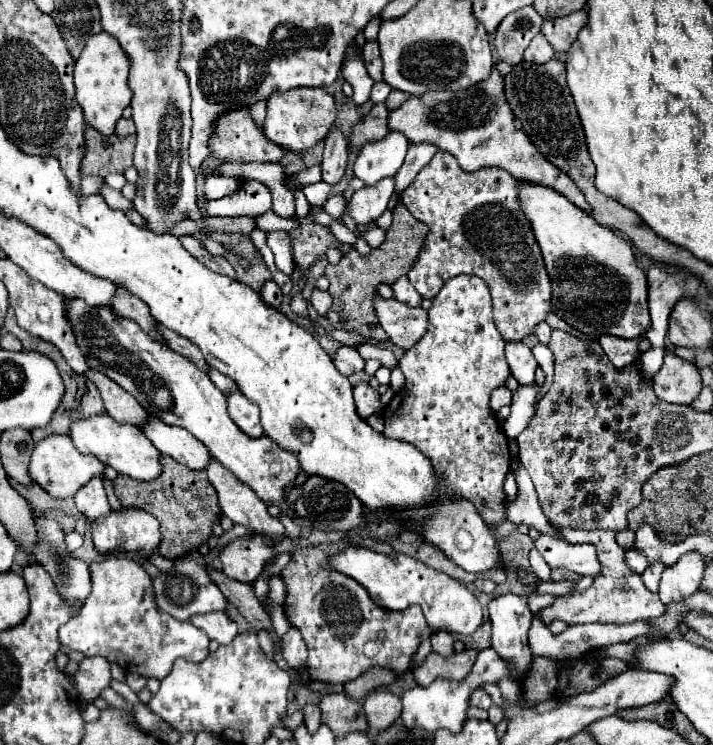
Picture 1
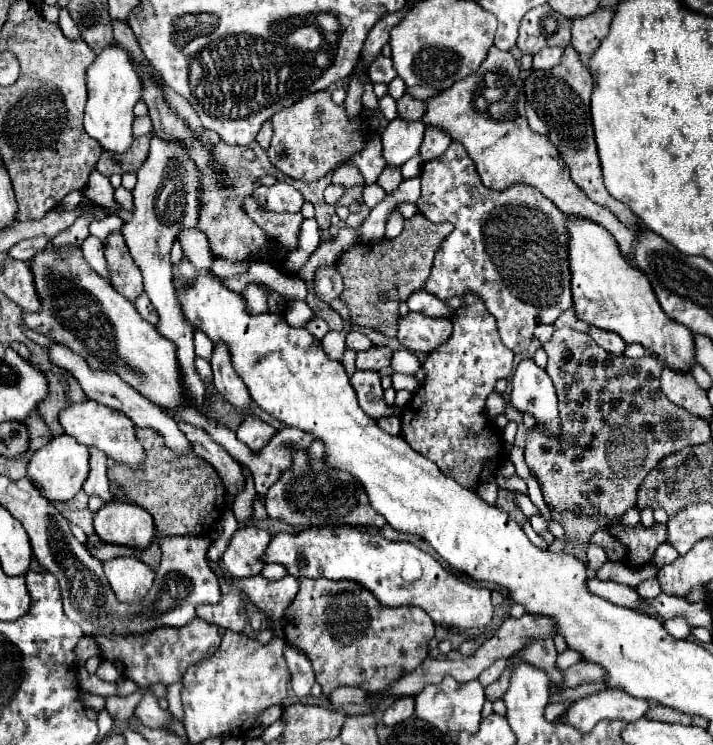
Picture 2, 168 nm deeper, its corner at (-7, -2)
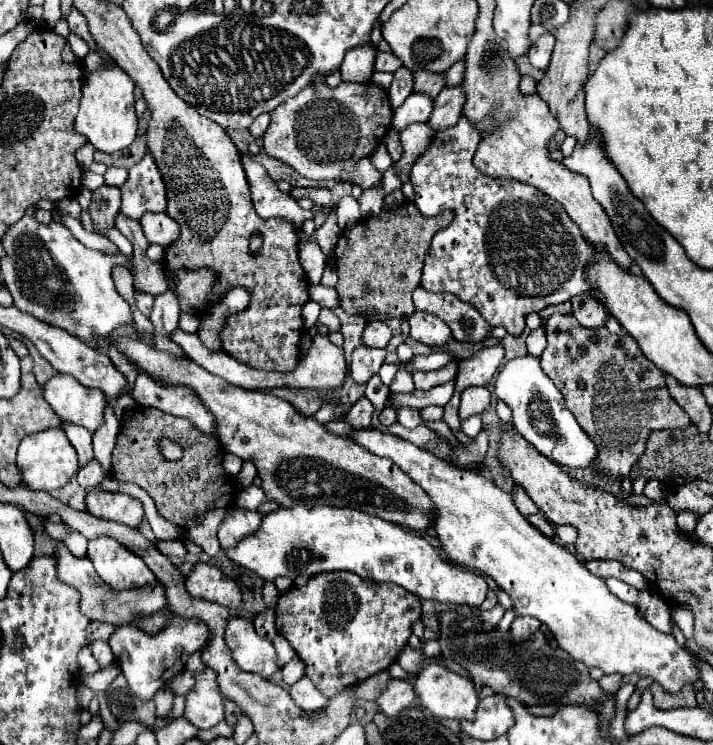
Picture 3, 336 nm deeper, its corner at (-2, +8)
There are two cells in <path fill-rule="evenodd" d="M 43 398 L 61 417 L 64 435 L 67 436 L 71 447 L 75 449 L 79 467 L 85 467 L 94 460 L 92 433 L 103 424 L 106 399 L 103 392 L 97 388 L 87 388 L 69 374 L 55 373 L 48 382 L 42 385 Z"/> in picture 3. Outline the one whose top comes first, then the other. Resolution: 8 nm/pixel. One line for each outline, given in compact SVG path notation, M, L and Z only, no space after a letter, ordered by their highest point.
M55 373L42 391L62 422L83 426L91 433L103 424L106 395L99 389L87 388L69 374Z
M62 422L60 427L71 443L71 447L75 449L79 467L85 467L94 460L92 433L87 428L67 422Z

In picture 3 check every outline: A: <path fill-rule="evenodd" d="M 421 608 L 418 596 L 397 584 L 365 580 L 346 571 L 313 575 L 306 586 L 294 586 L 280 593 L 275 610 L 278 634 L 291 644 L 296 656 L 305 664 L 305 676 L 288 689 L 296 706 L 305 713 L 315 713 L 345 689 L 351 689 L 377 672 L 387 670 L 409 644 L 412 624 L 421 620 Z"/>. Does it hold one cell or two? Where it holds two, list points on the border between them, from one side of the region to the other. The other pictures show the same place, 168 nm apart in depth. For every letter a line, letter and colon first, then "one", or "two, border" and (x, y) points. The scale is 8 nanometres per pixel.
A: two, border (305, 676), (326, 697), (330, 698)

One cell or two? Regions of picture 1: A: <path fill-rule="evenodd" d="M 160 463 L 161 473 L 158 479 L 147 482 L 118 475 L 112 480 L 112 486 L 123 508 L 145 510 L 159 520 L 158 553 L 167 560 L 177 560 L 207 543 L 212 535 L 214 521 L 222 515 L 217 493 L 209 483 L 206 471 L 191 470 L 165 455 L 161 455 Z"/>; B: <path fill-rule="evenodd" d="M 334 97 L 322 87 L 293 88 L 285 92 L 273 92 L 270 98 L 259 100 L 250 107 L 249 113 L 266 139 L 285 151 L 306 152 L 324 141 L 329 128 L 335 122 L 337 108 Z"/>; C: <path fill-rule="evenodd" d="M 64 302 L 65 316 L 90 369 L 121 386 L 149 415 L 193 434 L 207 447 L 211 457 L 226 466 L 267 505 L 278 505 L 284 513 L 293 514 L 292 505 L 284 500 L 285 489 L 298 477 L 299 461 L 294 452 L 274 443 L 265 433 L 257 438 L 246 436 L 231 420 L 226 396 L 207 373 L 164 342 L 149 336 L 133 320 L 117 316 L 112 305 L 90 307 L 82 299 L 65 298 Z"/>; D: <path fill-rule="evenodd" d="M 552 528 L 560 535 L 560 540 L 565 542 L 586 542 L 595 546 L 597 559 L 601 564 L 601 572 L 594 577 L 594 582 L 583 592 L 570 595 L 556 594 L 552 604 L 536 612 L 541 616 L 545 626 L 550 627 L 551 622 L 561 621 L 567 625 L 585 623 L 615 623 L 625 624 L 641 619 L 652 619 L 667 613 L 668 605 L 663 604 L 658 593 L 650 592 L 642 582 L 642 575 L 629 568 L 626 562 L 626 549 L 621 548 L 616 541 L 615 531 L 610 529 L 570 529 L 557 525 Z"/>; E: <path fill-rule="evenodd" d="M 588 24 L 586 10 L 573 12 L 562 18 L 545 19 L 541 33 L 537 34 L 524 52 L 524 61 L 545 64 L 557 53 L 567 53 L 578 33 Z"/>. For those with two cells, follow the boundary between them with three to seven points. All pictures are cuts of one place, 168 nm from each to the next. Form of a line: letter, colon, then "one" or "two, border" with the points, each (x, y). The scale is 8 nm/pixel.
A: one
B: two, border (266, 101), (265, 115), (263, 128)
C: one
D: one
E: two, border (541, 33), (548, 43), (556, 53)

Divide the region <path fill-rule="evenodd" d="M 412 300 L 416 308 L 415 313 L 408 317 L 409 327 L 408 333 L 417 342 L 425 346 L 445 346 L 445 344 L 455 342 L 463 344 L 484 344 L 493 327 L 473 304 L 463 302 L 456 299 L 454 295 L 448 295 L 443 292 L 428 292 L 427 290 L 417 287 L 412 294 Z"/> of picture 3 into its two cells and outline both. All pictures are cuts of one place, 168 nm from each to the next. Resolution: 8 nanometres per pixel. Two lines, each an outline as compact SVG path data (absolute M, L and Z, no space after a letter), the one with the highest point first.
M417 287L412 294L416 311L437 316L447 324L455 344L484 344L493 327L473 304L456 299L454 295L443 292L428 292Z
M415 311L408 319L409 327L411 327L408 334L417 342L432 347L441 347L447 342L453 342L451 330L437 316Z

